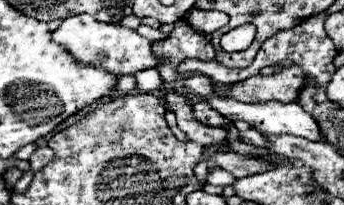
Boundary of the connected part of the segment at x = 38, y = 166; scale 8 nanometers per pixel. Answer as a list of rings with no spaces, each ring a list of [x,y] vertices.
[[[39,146],[35,152],[33,152],[33,156],[31,156],[31,170],[33,172],[39,172],[39,170],[43,170],[49,162],[53,160],[53,150],[49,148],[49,146]]]

